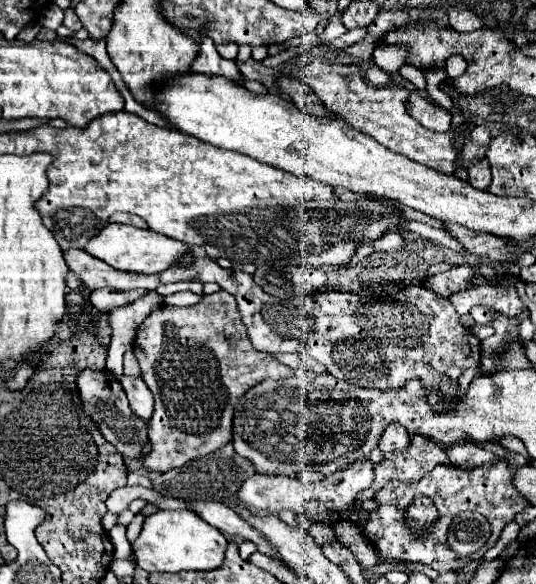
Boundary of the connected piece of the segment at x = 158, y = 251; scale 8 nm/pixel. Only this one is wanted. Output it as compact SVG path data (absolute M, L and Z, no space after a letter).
M109 223L99 235L95 235L87 243L85 251L97 259L109 263L115 269L137 271L137 273L159 273L159 271L165 271L171 265L175 265L177 259L181 259L181 255L189 253L189 245L179 243L177 239L169 239L165 235L157 235L151 229L137 229L133 225Z

